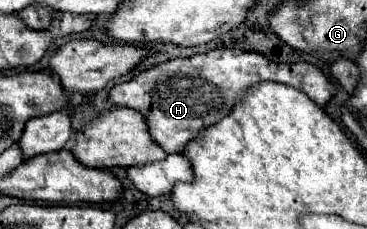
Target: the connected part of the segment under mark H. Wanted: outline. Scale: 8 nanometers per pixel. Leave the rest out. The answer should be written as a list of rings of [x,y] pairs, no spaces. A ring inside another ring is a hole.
[[[222,47],[192,55],[190,59],[172,59],[142,71],[138,77],[116,85],[110,91],[110,99],[118,107],[138,109],[144,115],[154,141],[166,153],[182,153],[204,129],[230,115],[234,105],[242,101],[244,93],[262,81],[292,85],[318,105],[326,105],[334,95],[332,81],[310,63],[274,63],[254,51]]]

